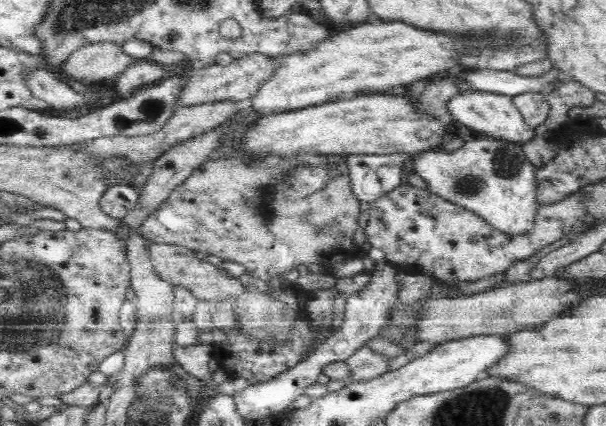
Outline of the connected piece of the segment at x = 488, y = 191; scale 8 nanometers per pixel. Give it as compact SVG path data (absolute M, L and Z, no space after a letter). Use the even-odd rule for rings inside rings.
M473 134L460 149L453 153L446 153L441 147L421 152L414 159L412 171L428 180L430 192L473 211L500 234L508 235L510 238L520 238L522 235L530 234L535 226L535 217L539 209L534 193L533 179L536 171L524 159L522 146Z

